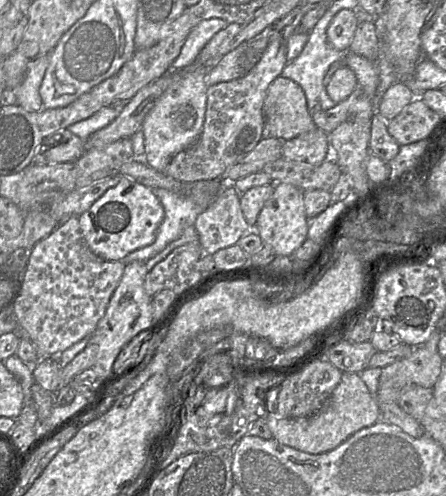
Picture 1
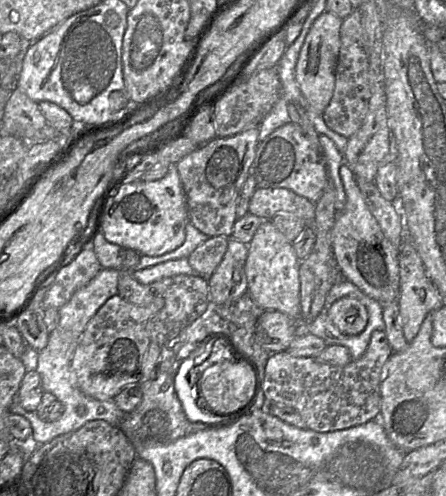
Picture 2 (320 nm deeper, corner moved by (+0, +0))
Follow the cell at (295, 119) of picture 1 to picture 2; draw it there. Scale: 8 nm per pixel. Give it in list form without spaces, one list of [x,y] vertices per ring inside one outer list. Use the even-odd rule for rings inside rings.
[[[343,162],[340,177],[346,194],[346,203],[332,229],[332,250],[341,275],[356,285],[369,297],[383,304],[397,300],[400,290],[400,267],[398,251],[383,234],[378,222],[370,212],[356,183],[355,175]]]

